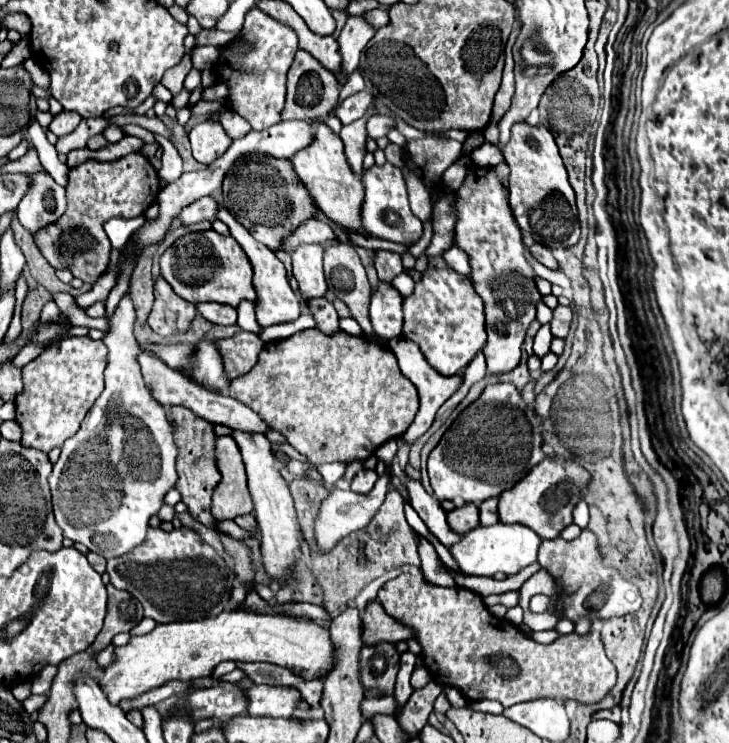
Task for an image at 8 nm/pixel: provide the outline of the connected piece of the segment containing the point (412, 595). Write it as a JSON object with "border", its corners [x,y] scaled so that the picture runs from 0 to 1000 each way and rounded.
{"border":[[[572,767],[567,773],[550,773],[534,781],[523,794],[517,808],[528,818],[528,824],[547,834],[550,840],[567,845],[569,861],[578,869],[578,888],[586,896],[591,915],[605,918],[605,923],[619,923],[635,931],[641,942],[682,942],[690,953],[698,953],[712,945],[723,945],[731,939],[764,939],[764,942],[791,942],[791,945],[819,945],[824,942],[844,921],[844,896],[830,883],[827,867],[816,851],[805,853],[775,853],[767,856],[756,867],[737,867],[728,856],[720,856],[709,843],[695,837],[693,832],[674,829],[663,805],[641,791],[608,791],[583,781],[580,770]]]}

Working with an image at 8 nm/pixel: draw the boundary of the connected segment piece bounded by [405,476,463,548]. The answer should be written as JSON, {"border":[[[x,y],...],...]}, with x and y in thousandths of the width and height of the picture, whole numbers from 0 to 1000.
{"border":[[[556,641],[556,654],[558,654],[558,662],[561,662],[564,681],[572,686],[572,692],[578,694],[578,700],[586,705],[586,711],[599,721],[599,727],[605,732],[610,732],[616,738],[619,732],[624,732],[624,729],[630,729],[635,724],[632,719],[624,719],[613,708],[610,689],[605,686],[602,673],[597,673],[594,668],[588,668],[575,646],[567,646],[567,643]]]}

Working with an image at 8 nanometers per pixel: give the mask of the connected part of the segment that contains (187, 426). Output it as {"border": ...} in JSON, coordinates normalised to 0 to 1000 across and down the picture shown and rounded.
{"border":[[[237,546],[235,549],[235,568],[237,568],[237,590],[243,590],[243,649],[240,657],[248,665],[248,673],[257,678],[257,689],[276,705],[292,708],[295,697],[289,694],[289,662],[292,654],[303,646],[303,638],[295,627],[292,616],[292,603],[295,603],[295,584],[292,584],[292,571],[284,565],[267,560],[262,552],[251,546]]]}

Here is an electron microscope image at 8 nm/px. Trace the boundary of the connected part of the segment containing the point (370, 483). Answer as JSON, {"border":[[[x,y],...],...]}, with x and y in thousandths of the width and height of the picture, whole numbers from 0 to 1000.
{"border":[[[498,630],[498,633],[492,633],[490,641],[484,643],[484,649],[481,649],[481,659],[490,662],[490,665],[506,665],[509,657],[514,654],[517,643],[520,643],[520,641],[517,641],[514,633],[503,633],[503,630]]]}

